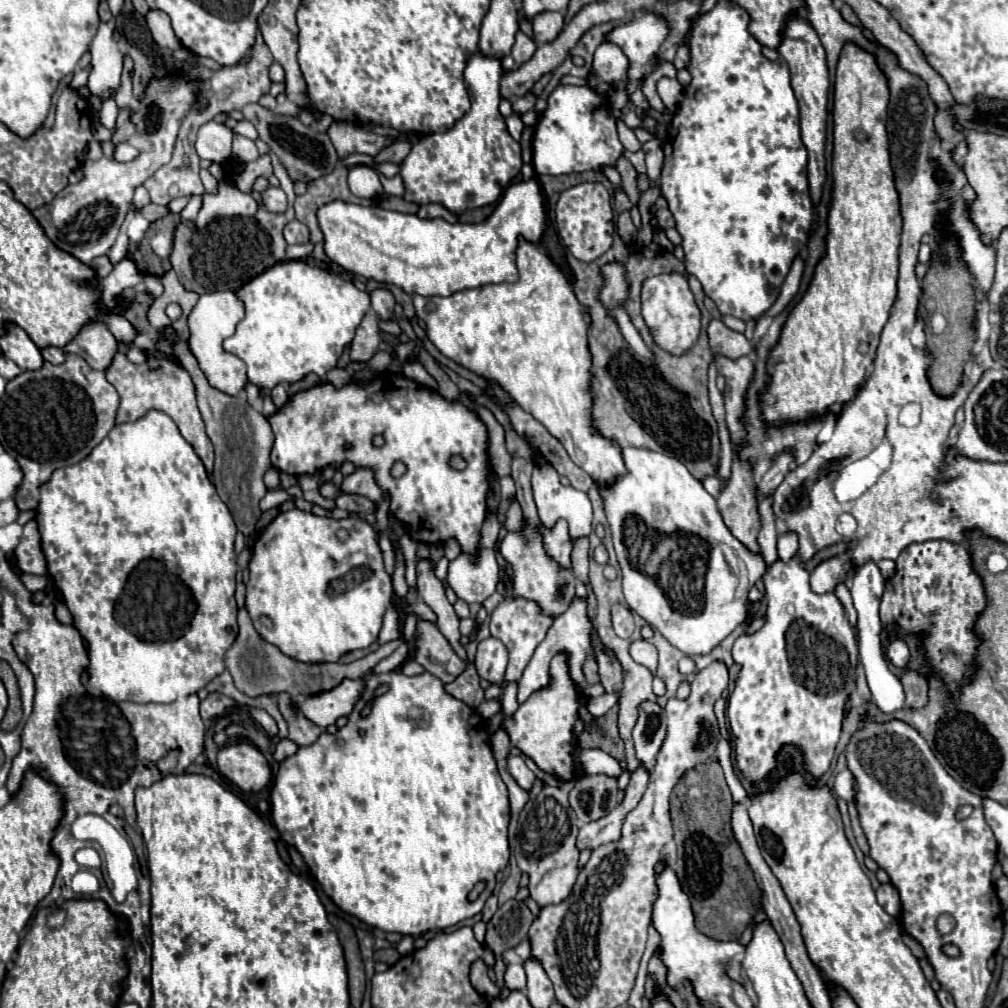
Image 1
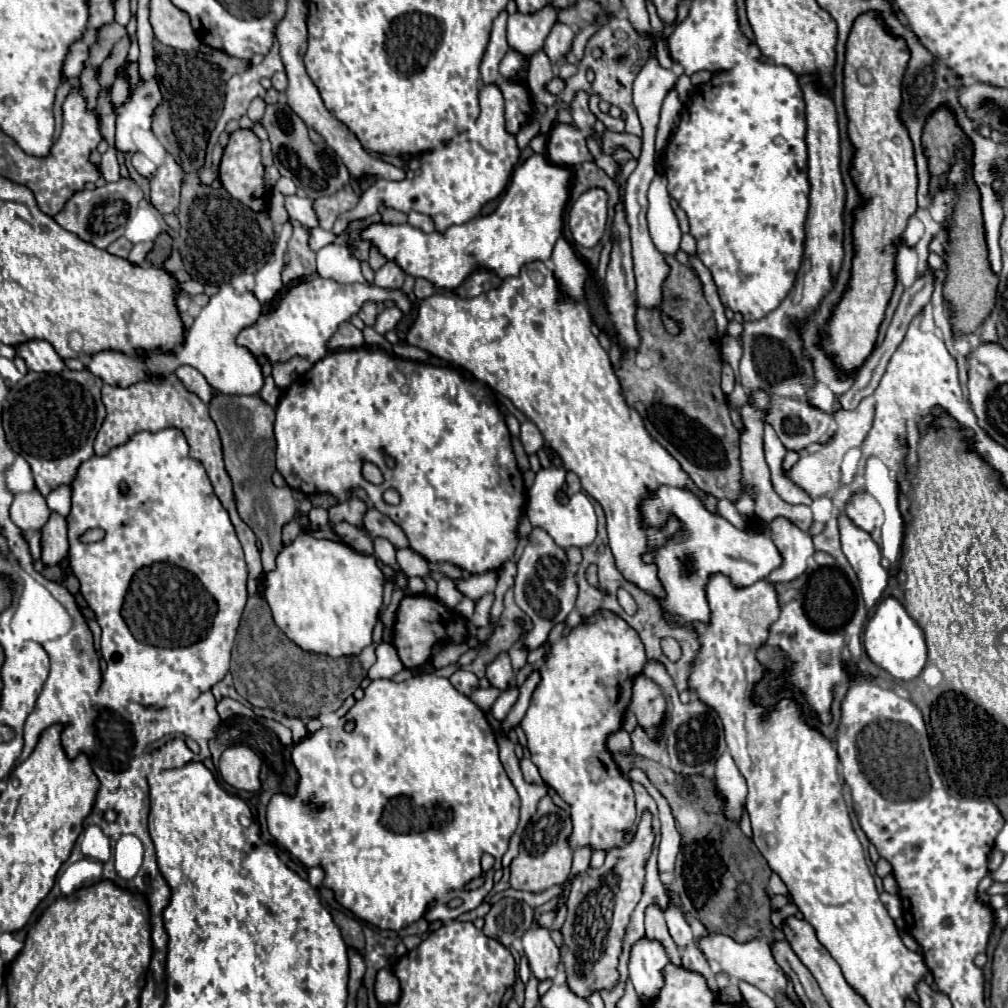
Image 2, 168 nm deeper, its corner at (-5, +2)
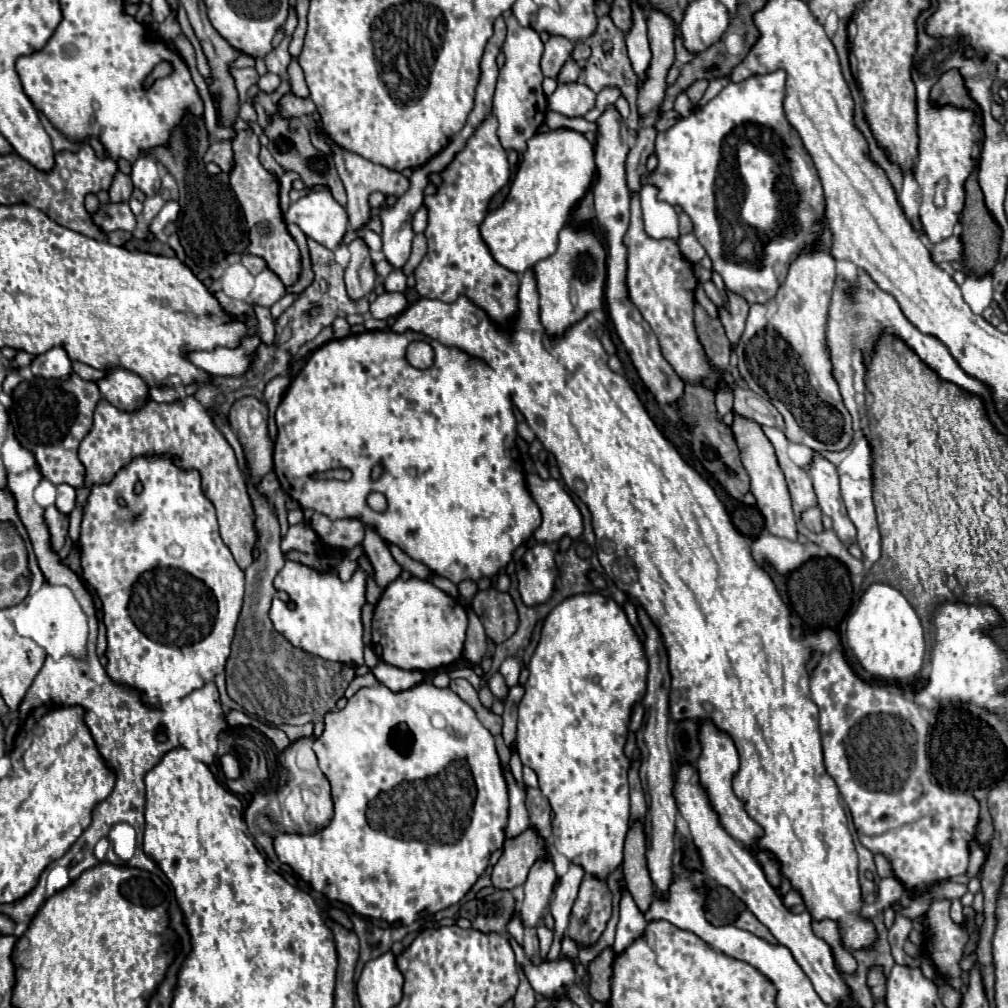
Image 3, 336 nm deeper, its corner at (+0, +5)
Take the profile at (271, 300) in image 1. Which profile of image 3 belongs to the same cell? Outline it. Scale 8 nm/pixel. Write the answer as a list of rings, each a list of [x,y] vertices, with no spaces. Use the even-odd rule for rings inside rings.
[[[394,269],[394,271],[386,277],[384,287],[386,287],[386,291],[404,293],[404,291],[406,291],[406,275],[402,273],[402,269]]]

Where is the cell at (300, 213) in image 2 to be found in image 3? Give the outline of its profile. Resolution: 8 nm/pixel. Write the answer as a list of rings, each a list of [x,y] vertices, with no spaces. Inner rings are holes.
[[[330,191],[310,193],[290,205],[284,219],[296,223],[306,237],[318,241],[330,251],[336,251],[342,245],[342,239],[348,231],[348,215],[342,205],[330,197]]]

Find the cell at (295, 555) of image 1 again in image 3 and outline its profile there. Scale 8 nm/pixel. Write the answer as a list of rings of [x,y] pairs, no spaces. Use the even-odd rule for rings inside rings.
[[[286,561],[286,565],[278,571],[276,579],[274,579],[274,589],[276,591],[286,591],[288,597],[292,601],[296,601],[296,609],[288,609],[284,601],[280,599],[272,599],[272,609],[270,609],[270,619],[274,623],[274,627],[278,629],[278,633],[282,633],[294,647],[300,647],[312,655],[318,655],[326,661],[338,661],[344,665],[354,665],[354,669],[364,665],[362,659],[362,605],[366,603],[366,573],[362,569],[358,569],[352,579],[348,583],[342,583],[338,579],[338,575],[334,571],[330,573],[318,573],[302,563],[294,563],[294,561]]]

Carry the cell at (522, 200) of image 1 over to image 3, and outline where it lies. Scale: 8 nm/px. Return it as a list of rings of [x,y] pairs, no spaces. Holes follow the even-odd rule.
[[[564,127],[536,133],[528,141],[504,205],[492,211],[480,225],[494,259],[514,273],[524,273],[538,261],[550,257],[558,245],[558,231],[568,223],[574,207],[592,187],[594,175],[594,145],[584,133]]]

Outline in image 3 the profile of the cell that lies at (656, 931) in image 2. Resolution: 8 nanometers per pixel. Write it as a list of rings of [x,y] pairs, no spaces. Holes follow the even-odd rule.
[[[634,821],[626,835],[622,867],[628,891],[632,893],[638,909],[644,913],[652,903],[654,885],[646,867],[646,837],[644,837],[644,825],[640,821]]]

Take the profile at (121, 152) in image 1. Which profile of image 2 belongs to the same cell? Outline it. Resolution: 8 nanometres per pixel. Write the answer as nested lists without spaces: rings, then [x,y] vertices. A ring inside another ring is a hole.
[[[135,152],[133,156],[131,156],[131,164],[133,164],[133,168],[139,172],[139,174],[143,174],[143,176],[151,176],[153,172],[155,172],[155,164],[147,158],[147,156],[143,156],[143,154],[139,154],[139,152]]]

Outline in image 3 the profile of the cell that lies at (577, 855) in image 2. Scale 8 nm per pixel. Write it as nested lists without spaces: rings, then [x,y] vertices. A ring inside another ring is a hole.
[[[541,923],[537,928],[537,937],[540,956],[545,959],[553,942],[553,932]]]

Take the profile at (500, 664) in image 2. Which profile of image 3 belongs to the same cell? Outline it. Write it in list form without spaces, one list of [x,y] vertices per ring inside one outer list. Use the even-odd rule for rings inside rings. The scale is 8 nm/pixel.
[[[500,673],[490,675],[490,679],[488,679],[488,687],[490,687],[490,691],[492,691],[492,695],[494,695],[496,699],[500,699],[500,701],[506,699],[506,695],[508,695],[508,685],[504,683],[504,677],[502,677]]]

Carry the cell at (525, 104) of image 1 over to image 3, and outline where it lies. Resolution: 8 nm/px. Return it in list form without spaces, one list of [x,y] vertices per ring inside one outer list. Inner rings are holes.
[[[570,59],[570,61],[562,67],[562,71],[560,71],[560,75],[558,75],[558,81],[560,81],[560,83],[572,83],[572,81],[578,81],[580,73],[582,73],[582,67],[580,67],[574,59]]]

